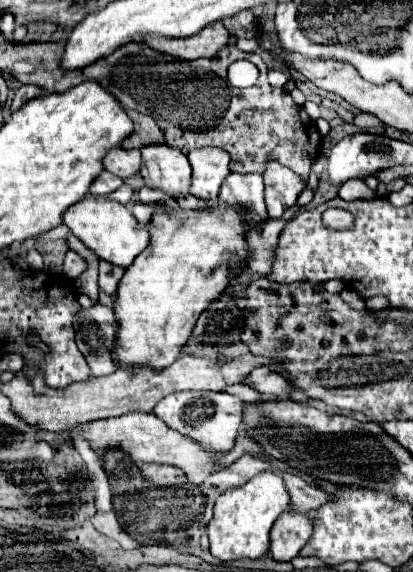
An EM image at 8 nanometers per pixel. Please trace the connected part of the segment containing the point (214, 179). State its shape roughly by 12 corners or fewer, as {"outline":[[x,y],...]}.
{"outline":[[207,146],[187,154],[193,168],[191,194],[217,202],[231,174],[231,156]]}

